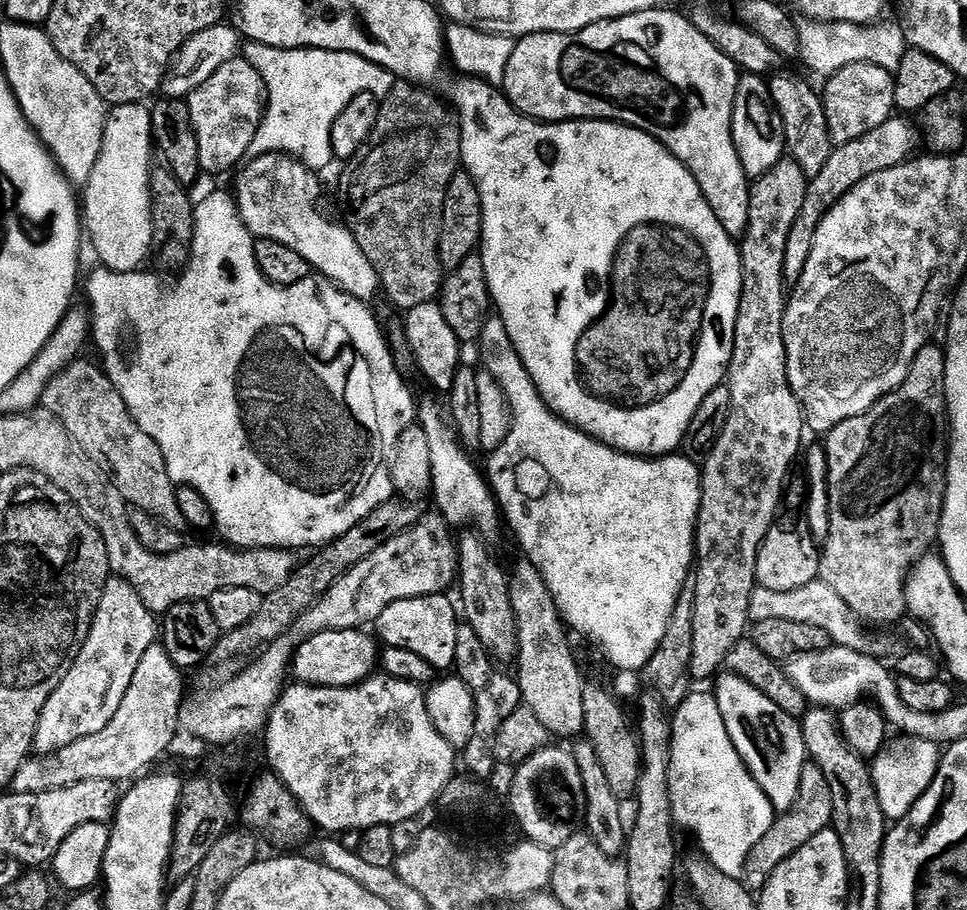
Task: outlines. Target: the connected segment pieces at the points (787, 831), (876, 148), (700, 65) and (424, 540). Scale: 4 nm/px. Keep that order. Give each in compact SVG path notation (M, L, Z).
M815 766L804 769L800 783L800 797L796 800L796 807L791 812L781 815L773 824L772 829L766 834L762 842L751 851L748 862L744 867L742 883L749 890L762 890L768 880L782 866L782 862L790 859L795 852L802 850L806 842L818 835L823 828L832 824L832 794L822 770Z
M893 118L885 122L878 130L872 130L862 138L858 138L849 144L839 145L833 151L831 159L820 173L814 177L808 186L808 197L804 208L800 212L798 222L792 227L792 233L787 246L787 275L799 277L803 273L808 259L812 254L814 236L824 214L840 203L851 188L858 186L872 174L878 174L882 170L890 170L899 164L906 164L917 155L916 147L920 144L921 129L911 124L911 119Z
M651 8L638 14L629 16L620 16L616 20L603 20L597 24L591 24L581 30L581 32L543 32L542 34L530 34L522 36L516 40L516 49L510 62L508 63L508 76L502 85L502 91L507 96L510 103L524 113L525 116L531 116L534 120L543 120L545 122L559 122L561 120L612 120L616 124L629 124L632 128L642 130L650 134L655 140L660 141L665 148L668 148L690 169L692 175L700 184L700 189L704 192L704 197L710 202L714 214L719 220L727 221L728 215L732 212L732 207L740 208L744 200L740 197L740 191L744 188L746 177L744 167L736 153L736 147L732 141L732 111L736 108L738 93L742 83L742 73L736 67L702 30L693 26L691 19L684 16L680 10L670 8Z
M428 518L421 519L415 528L403 532L400 536L390 538L386 546L374 550L374 554L367 556L363 562L356 567L354 579L356 579L356 612L348 612L341 620L339 627L355 628L357 625L368 626L378 619L386 606L390 606L399 600L406 598L418 598L419 596L434 596L438 590L448 590L457 583L458 569L460 567L460 549L458 547L458 536L447 523L431 524Z

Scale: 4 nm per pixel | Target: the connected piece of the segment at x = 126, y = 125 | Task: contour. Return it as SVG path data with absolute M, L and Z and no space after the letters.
M147 103L118 104L109 111L108 125L104 131L104 152L94 166L94 174L88 179L82 192L82 224L86 236L92 239L96 252L109 272L134 272L145 267L152 243L158 237L158 225L154 219L152 203L152 152L154 156L154 133L152 109Z

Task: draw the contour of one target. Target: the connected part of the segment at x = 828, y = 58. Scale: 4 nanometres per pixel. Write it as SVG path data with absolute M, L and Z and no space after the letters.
M812 22L806 28L806 34L800 37L799 59L812 72L817 72L821 78L827 78L838 70L851 64L866 62L877 64L889 70L900 67L906 51L904 31L898 26L892 28L885 22L877 22L871 26L861 24L834 24L831 22Z

